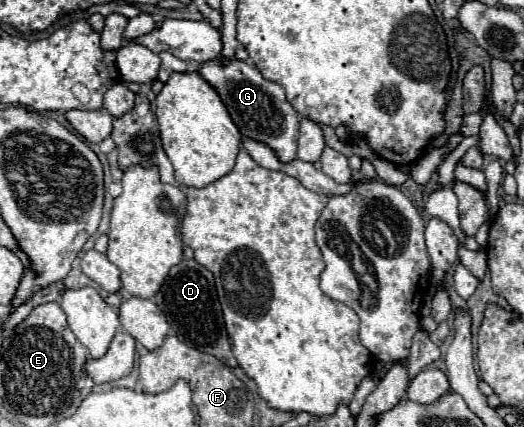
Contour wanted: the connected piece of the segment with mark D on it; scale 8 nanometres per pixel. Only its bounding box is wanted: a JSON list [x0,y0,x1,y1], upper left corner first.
[155,259,237,367]

